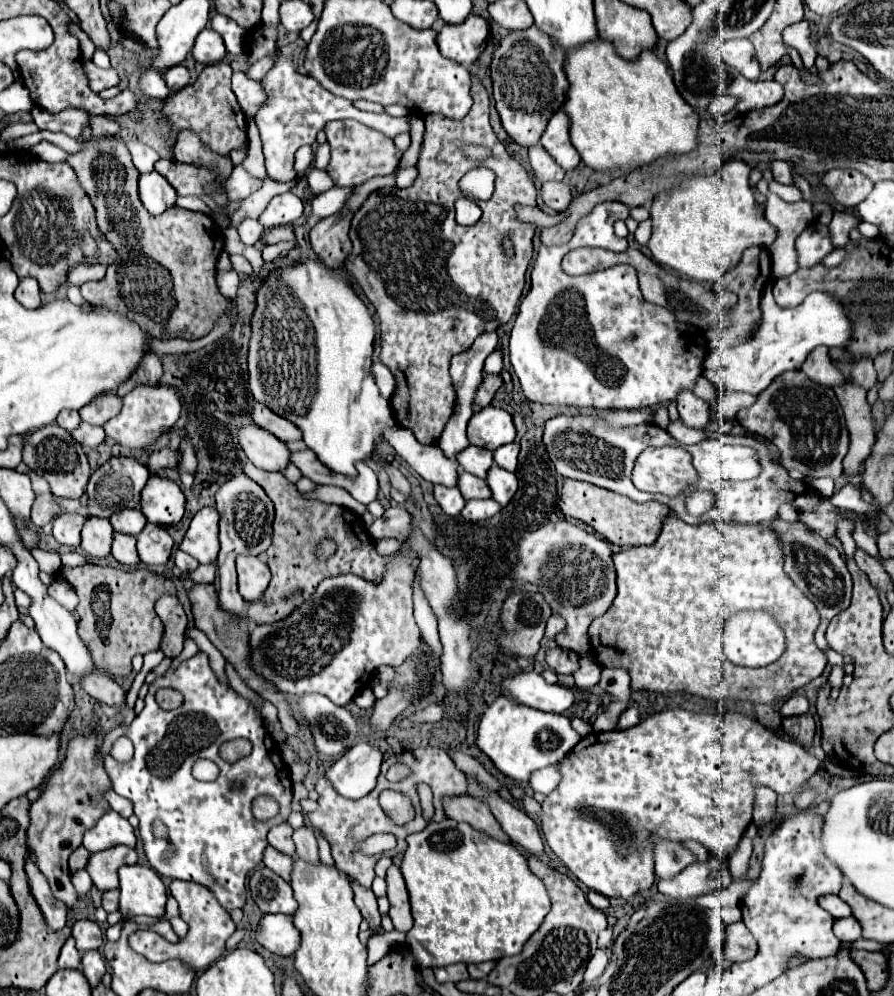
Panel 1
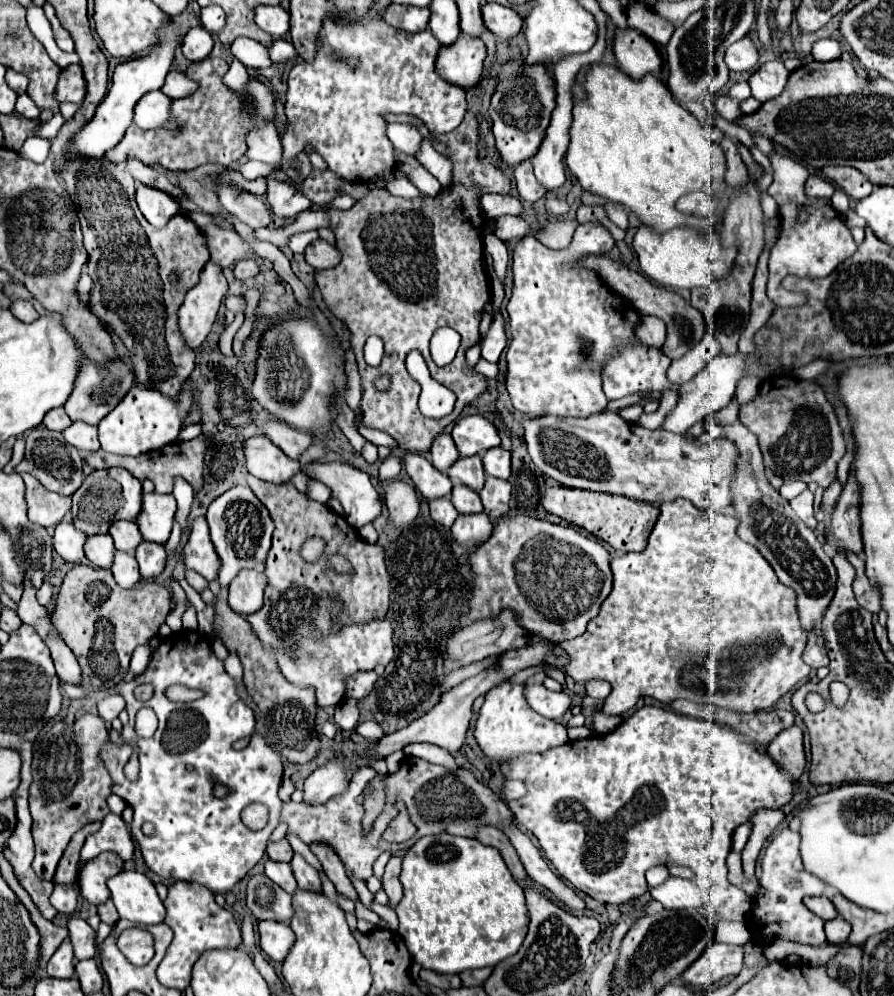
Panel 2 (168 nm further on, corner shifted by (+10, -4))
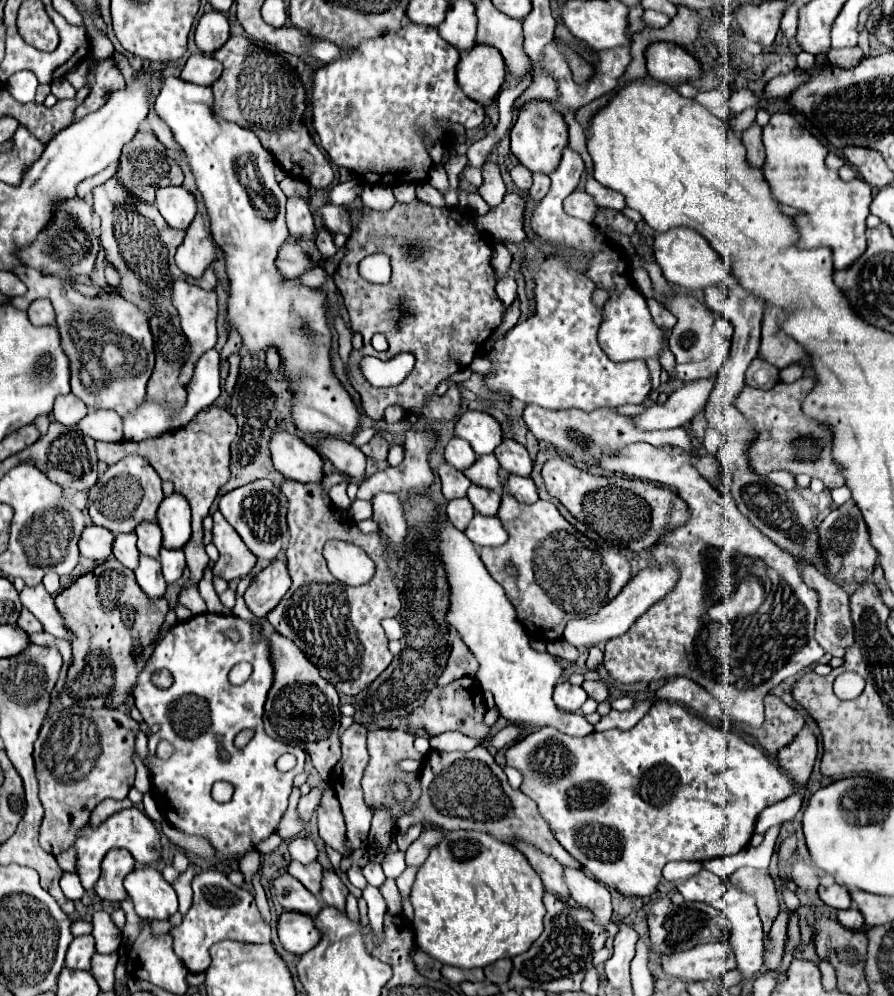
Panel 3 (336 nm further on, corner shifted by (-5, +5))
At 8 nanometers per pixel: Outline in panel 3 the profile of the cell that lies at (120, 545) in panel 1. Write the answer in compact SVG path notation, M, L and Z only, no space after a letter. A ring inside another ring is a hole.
M142 556L140 558L140 566L136 568L136 580L138 580L138 586L142 588L142 592L150 598L150 600L156 600L156 598L162 598L166 594L166 580L160 572L160 562L154 560L154 558L148 558L148 556Z

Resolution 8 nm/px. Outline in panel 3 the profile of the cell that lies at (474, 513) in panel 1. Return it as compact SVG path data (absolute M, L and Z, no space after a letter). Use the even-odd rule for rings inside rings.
M476 514L464 534L476 544L476 546L502 546L508 540L506 530L502 528L500 520L496 516L480 516Z

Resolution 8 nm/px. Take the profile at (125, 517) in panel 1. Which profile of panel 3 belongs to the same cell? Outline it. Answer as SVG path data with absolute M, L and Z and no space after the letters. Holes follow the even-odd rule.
M140 522L136 526L136 534L138 534L138 550L144 556L150 558L160 558L160 548L162 548L162 530L160 526L154 522Z

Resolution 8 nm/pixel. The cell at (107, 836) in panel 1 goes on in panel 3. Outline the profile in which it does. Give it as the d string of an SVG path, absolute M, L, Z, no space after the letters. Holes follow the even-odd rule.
M134 806L120 810L120 812L114 812L104 822L100 822L96 828L86 824L80 830L80 836L76 836L74 848L76 848L76 870L78 870L78 876L80 876L86 892L92 892L96 880L100 878L100 862L108 850L126 848L136 858L136 862L142 866L150 866L152 862L156 862L160 858L160 852L162 852L160 834L158 834L154 822L142 810L138 810Z

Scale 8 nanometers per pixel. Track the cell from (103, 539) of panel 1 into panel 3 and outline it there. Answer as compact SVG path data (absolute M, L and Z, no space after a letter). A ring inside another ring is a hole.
M120 534L114 540L114 558L124 564L124 568L134 570L140 560L140 552L136 548L136 534Z

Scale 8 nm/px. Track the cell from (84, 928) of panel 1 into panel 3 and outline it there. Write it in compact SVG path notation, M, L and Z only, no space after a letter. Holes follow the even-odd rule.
M96 912L92 918L94 930L92 936L96 938L96 950L100 954L114 954L118 952L120 944L122 944L122 932L118 930L118 926L112 922L108 912Z

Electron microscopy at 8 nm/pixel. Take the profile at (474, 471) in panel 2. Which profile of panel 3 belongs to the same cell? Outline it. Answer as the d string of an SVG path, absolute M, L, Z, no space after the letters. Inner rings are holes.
M486 454L486 456L480 456L464 474L476 486L482 486L482 488L488 488L488 490L500 490L498 470L500 470L500 464L498 464L496 456Z

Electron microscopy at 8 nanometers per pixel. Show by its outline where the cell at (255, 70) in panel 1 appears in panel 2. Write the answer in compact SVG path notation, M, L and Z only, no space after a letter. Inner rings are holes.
M273 39L267 45L267 51L269 51L269 57L273 63L285 63L297 55L295 47L289 41L281 41L281 39Z

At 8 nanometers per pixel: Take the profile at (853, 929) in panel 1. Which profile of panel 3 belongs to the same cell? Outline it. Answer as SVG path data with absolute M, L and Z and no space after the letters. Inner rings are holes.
M848 908L848 910L840 910L836 914L838 922L850 930L862 930L864 928L864 916L860 914L860 910L856 908Z

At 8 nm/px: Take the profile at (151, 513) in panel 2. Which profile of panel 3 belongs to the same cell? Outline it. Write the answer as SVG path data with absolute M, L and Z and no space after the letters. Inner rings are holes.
M180 494L162 500L158 508L158 526L164 532L164 548L184 548L190 540L190 506Z

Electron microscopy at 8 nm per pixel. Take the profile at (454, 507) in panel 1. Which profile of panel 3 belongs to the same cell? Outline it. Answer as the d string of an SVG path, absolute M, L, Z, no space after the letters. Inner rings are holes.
M458 498L458 500L450 500L446 504L446 514L448 514L448 520L458 530L466 530L466 526L474 518L474 508L472 508L472 504L466 498Z

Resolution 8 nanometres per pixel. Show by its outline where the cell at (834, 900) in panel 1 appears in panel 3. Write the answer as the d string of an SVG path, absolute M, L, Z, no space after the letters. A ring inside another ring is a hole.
M830 884L830 886L820 886L818 888L818 896L822 898L822 902L834 910L846 910L852 906L850 894L844 886L840 884Z

